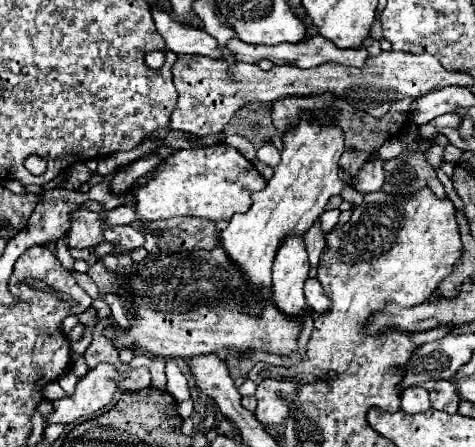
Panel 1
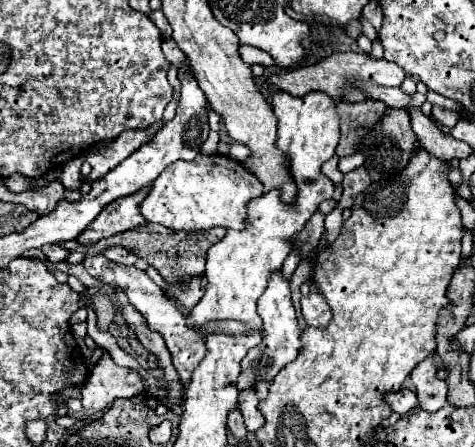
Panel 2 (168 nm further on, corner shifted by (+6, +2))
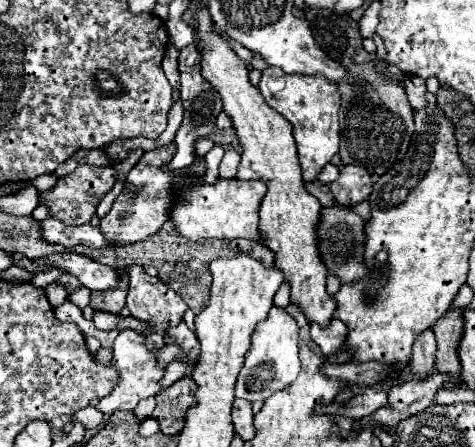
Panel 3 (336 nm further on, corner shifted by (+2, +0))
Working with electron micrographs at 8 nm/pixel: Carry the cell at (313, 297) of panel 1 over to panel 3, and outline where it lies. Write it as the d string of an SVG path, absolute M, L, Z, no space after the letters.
M331 320L331 324L325 330L319 324L311 324L311 338L325 356L337 352L337 348L345 344L345 336L347 336L347 328L341 320Z

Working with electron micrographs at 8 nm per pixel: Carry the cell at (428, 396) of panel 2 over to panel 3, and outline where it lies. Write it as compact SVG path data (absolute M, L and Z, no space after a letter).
M433 330L429 332L421 332L421 336L417 336L417 344L413 344L413 374L419 376L429 376L433 374L433 364L435 364L435 352L437 352L437 344L435 344L435 334Z

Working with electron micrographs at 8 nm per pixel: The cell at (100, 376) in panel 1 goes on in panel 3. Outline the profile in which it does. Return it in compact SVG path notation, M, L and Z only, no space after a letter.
M131 330L121 332L117 336L115 344L113 344L113 360L111 360L111 364L119 370L119 384L113 388L113 392L109 396L99 400L97 408L103 414L111 414L115 410L133 410L139 404L139 400L149 398L149 396L157 396L163 390L159 380L163 378L165 368L161 368L157 364L157 354L149 352L149 348L145 346L145 338L141 334L131 332Z

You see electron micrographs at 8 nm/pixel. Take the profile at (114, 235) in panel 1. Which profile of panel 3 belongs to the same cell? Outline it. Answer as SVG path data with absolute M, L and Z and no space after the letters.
M131 266L129 276L131 276L131 282L129 282L129 294L127 294L127 308L131 310L131 314L137 320L143 320L143 322L149 322L149 324L155 326L155 334L145 336L149 348L151 350L163 348L163 332L165 332L165 328L177 326L183 320L187 304L181 300L181 296L177 296L177 292L167 288L159 278L147 276L141 266Z

